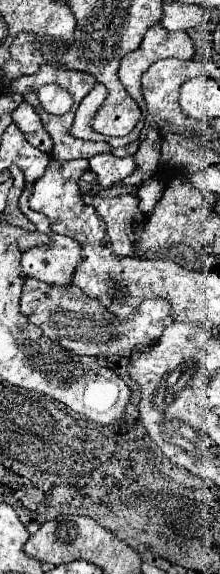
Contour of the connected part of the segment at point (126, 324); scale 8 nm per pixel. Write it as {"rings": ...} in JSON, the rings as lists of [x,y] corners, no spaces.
{"rings":[[[25,278],[23,296],[21,296],[21,312],[39,326],[49,338],[57,340],[63,348],[75,354],[89,356],[121,356],[127,358],[135,352],[137,346],[151,346],[159,340],[165,326],[173,322],[171,304],[165,298],[149,298],[143,300],[141,306],[127,318],[121,320],[117,314],[111,314],[97,298],[89,298],[75,286],[51,286],[43,284],[35,278]]]}

